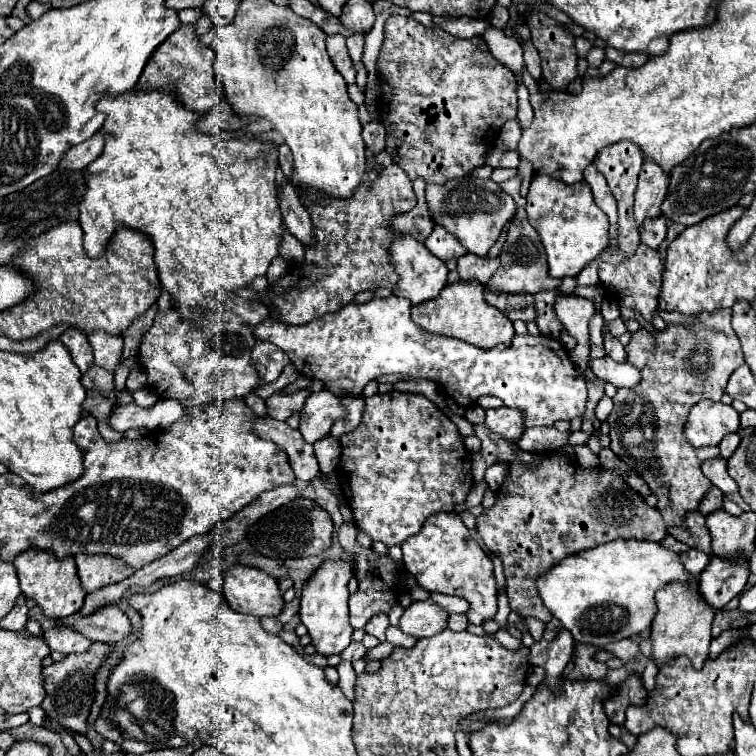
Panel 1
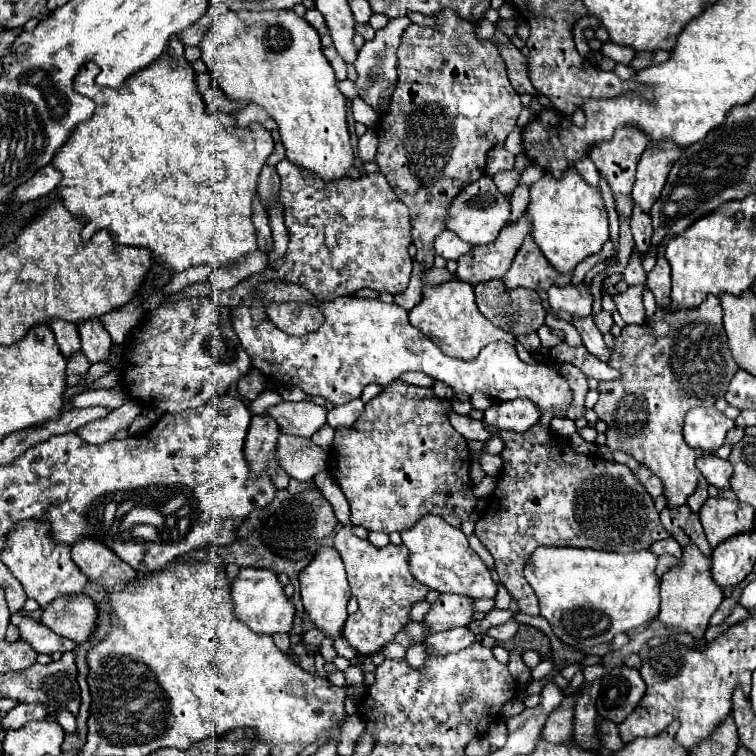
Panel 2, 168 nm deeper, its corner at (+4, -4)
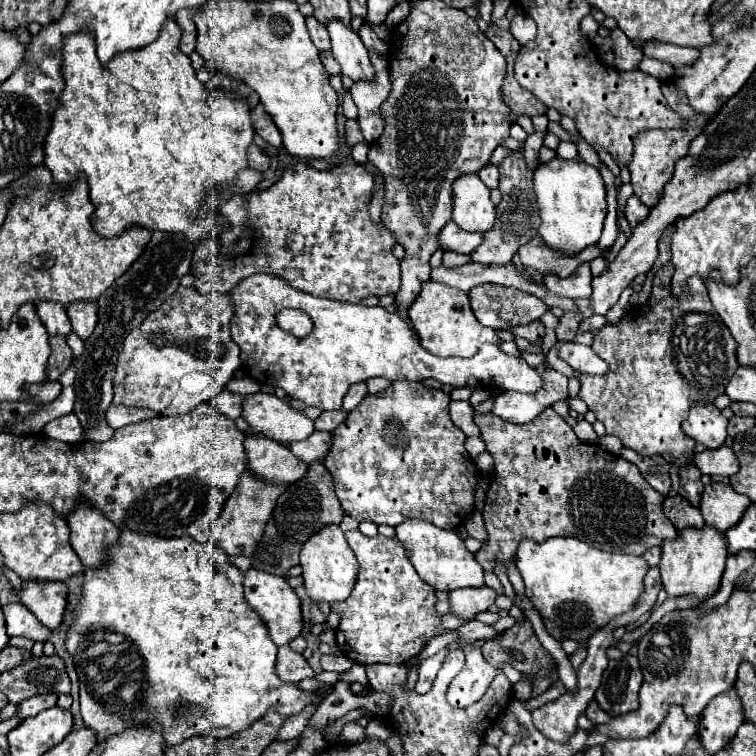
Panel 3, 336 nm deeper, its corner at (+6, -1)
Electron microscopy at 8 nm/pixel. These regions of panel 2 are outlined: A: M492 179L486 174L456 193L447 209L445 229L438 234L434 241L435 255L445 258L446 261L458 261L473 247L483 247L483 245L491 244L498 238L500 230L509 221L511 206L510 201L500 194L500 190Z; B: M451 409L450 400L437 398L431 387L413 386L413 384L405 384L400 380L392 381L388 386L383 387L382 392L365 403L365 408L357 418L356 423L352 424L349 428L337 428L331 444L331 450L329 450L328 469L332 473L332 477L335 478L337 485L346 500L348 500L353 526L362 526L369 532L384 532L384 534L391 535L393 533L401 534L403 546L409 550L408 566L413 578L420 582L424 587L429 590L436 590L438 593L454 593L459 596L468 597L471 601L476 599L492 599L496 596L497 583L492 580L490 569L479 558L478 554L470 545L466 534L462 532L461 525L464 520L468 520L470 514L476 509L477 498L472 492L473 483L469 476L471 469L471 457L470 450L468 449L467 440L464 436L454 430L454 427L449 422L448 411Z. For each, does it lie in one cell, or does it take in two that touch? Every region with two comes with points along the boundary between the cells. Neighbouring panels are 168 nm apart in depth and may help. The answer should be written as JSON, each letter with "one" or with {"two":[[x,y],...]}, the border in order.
{"A":{"two":[[445,229],[455,233],[472,247]]},"B":{"two":[[460,527],[453,526],[440,515],[430,513],[420,517],[401,534]]}}

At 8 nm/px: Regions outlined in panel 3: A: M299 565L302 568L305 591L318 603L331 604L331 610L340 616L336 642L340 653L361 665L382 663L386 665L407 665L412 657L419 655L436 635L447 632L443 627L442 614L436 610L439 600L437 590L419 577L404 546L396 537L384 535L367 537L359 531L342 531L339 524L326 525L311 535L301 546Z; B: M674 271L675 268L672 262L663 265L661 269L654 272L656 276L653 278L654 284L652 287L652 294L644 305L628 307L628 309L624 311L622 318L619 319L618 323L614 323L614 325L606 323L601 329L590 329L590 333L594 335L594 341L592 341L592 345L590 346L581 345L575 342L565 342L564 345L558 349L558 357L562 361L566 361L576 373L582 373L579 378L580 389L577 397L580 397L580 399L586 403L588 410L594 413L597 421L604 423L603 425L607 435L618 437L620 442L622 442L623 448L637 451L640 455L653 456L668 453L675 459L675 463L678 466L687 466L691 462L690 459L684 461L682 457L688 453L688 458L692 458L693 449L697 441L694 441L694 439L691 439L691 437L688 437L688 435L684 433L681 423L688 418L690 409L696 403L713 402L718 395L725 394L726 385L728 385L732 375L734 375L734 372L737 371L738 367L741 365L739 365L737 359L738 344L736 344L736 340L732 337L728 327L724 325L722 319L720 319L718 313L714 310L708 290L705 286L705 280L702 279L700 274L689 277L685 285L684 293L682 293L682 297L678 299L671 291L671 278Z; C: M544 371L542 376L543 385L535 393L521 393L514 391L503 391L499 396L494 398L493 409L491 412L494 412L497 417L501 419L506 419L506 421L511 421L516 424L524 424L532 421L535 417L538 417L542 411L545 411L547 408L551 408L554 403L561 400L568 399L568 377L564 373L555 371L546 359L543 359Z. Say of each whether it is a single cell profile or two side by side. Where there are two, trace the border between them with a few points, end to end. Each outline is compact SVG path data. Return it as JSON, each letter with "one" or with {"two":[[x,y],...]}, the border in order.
{"A":{"two":[[345,532],[345,540],[357,560],[358,571],[349,595],[331,604]]},"B":{"two":[[588,346],[605,362],[607,368],[603,374],[582,374]]},"C":"one"}

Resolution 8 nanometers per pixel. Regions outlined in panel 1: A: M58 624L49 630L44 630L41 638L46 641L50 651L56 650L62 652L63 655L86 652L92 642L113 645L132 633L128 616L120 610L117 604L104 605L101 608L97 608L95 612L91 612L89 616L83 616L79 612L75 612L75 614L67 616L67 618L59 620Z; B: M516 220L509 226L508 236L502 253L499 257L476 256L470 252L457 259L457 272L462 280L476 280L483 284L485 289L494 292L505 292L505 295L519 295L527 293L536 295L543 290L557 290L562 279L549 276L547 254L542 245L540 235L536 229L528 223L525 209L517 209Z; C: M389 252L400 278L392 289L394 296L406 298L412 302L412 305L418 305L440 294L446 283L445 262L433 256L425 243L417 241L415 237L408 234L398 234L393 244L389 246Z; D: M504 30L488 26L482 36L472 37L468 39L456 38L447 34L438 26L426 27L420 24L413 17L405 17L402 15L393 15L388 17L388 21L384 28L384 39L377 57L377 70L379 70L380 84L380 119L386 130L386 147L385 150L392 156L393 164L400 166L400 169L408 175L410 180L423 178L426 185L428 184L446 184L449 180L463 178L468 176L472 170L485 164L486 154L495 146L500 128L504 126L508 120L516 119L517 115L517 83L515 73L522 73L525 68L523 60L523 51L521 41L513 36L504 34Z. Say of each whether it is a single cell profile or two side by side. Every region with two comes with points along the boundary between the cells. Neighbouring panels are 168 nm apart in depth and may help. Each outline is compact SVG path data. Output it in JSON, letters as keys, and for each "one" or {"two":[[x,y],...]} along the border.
{"A":{"two":[[59,625],[71,627],[92,641]]},"B":{"two":[[499,257],[500,264],[485,284],[485,287]]},"C":"one","D":{"two":[[481,36],[489,51],[514,73]]}}

